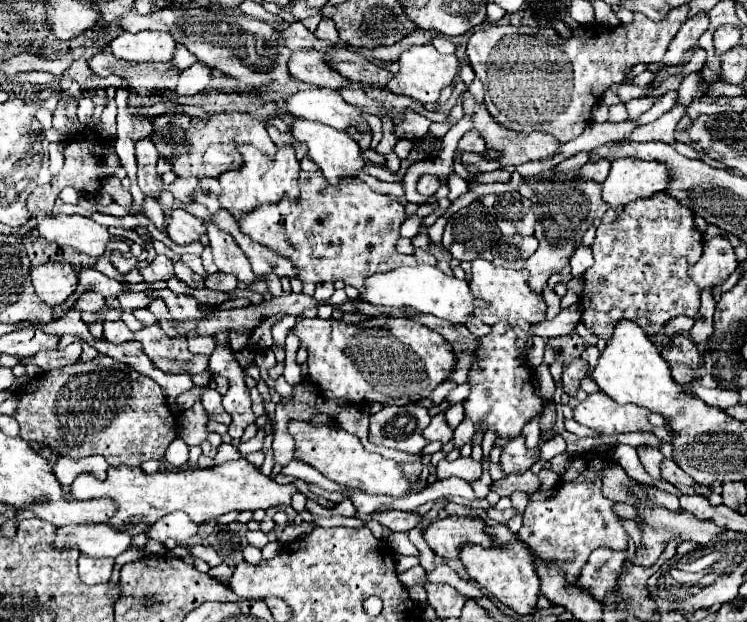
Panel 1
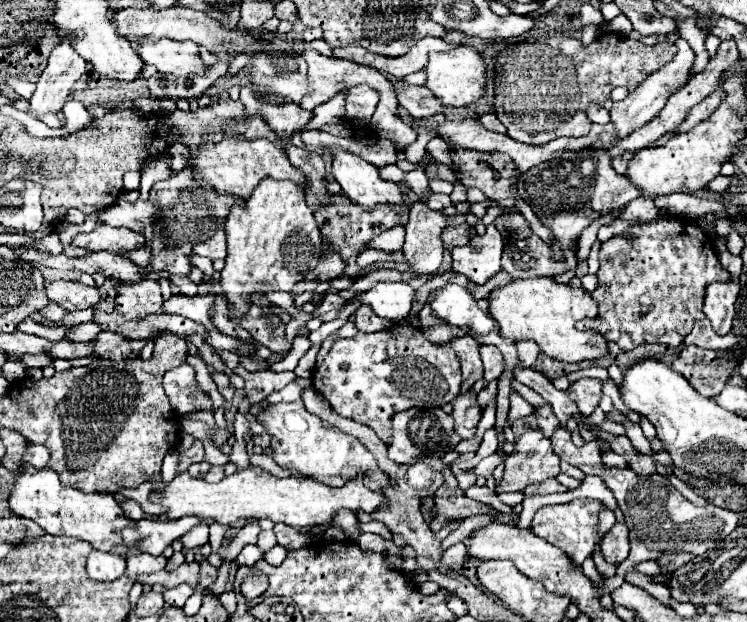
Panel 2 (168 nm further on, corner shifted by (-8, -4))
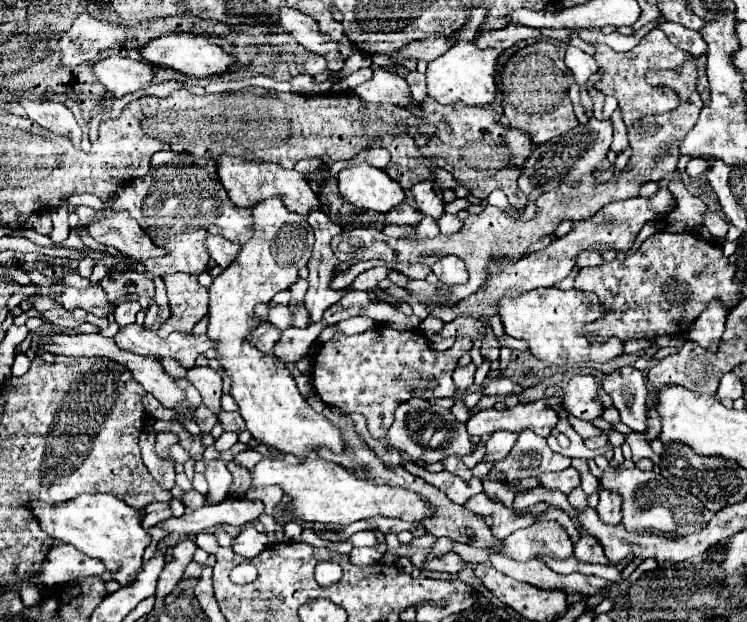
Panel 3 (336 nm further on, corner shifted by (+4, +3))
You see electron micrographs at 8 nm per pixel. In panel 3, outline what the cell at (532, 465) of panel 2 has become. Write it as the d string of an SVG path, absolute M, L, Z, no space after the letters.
M522 429L508 457L492 465L488 479L498 481L498 475L504 475L506 481L512 483L522 477L536 477L544 471L564 471L568 467L570 459L550 451L544 437L538 437L530 429Z

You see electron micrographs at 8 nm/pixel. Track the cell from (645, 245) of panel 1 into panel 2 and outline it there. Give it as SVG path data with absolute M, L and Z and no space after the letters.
M666 218L666 220L656 220L656 222L648 222L648 224L642 224L642 226L632 226L630 228L634 232L634 242L628 242L622 234L620 236L614 236L612 240L604 242L602 248L600 248L600 268L596 272L596 278L598 278L598 286L596 290L592 292L592 298L598 302L598 324L600 324L600 334L608 340L608 342L616 342L622 350L634 350L636 346L644 344L644 342L650 342L650 344L664 344L664 346L680 346L682 340L686 338L686 334L690 334L692 326L696 320L702 320L704 318L704 312L702 312L702 304L704 304L704 294L706 294L706 286L710 282L728 282L730 280L730 274L722 268L722 264L718 262L718 256L716 256L716 250L714 250L714 244L712 240L704 234L702 228L694 226L694 224L684 224L682 220L674 220L674 218Z

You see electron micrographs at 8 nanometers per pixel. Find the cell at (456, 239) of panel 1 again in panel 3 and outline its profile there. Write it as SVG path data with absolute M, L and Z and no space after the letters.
M446 255L446 257L438 259L436 265L432 265L432 271L446 285L456 285L456 283L466 283L468 281L466 265L456 255Z

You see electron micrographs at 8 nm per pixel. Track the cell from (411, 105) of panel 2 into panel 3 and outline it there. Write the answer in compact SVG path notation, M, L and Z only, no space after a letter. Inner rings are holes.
M424 99L414 109L416 117L436 129L434 135L418 134L416 127L408 127L407 133L416 139L420 153L432 161L432 165L442 167L454 175L458 185L466 187L474 197L486 199L490 191L502 189L508 195L508 201L514 207L526 205L526 195L518 189L516 179L520 175L520 167L512 165L510 161L524 161L530 155L530 139L528 135L502 127L494 121L494 117L478 117L490 115L492 111L482 107L468 107L468 105L440 105L434 99ZM482 119L482 121L478 121Z

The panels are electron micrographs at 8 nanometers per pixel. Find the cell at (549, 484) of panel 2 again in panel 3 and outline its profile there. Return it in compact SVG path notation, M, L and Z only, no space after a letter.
M568 467L564 471L560 471L560 473L540 473L538 481L540 481L542 487L568 493L574 487L580 485L580 475L578 475L578 471L574 467Z

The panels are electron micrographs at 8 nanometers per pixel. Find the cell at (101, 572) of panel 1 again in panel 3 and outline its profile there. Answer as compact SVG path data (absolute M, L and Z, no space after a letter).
M54 545L54 549L48 551L42 569L44 571L38 581L40 587L54 587L74 577L102 575L106 571L100 559L92 559L86 553L76 551L72 545Z

